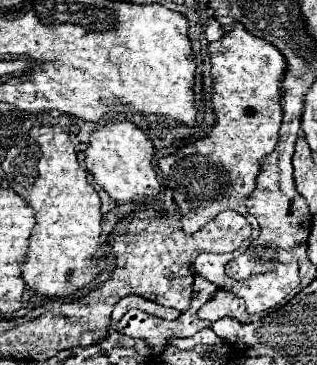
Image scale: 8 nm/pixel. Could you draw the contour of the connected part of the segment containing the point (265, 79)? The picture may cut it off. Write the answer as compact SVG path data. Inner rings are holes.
M234 24L230 32L226 32L218 42L208 44L210 62L212 62L212 110L216 114L216 122L210 128L210 132L188 144L178 148L178 152L164 156L158 160L158 168L164 174L164 184L172 186L174 202L178 204L178 210L182 214L182 230L186 234L196 234L208 220L212 220L222 210L236 210L238 214L246 216L252 226L251 236L244 244L251 243L260 234L260 226L244 206L246 194L254 188L254 178L258 176L258 162L262 156L266 156L270 150L274 150L278 140L278 128L282 124L282 106L280 106L280 80L282 70L286 70L286 62L276 46L270 42L250 34L244 30L242 24Z

